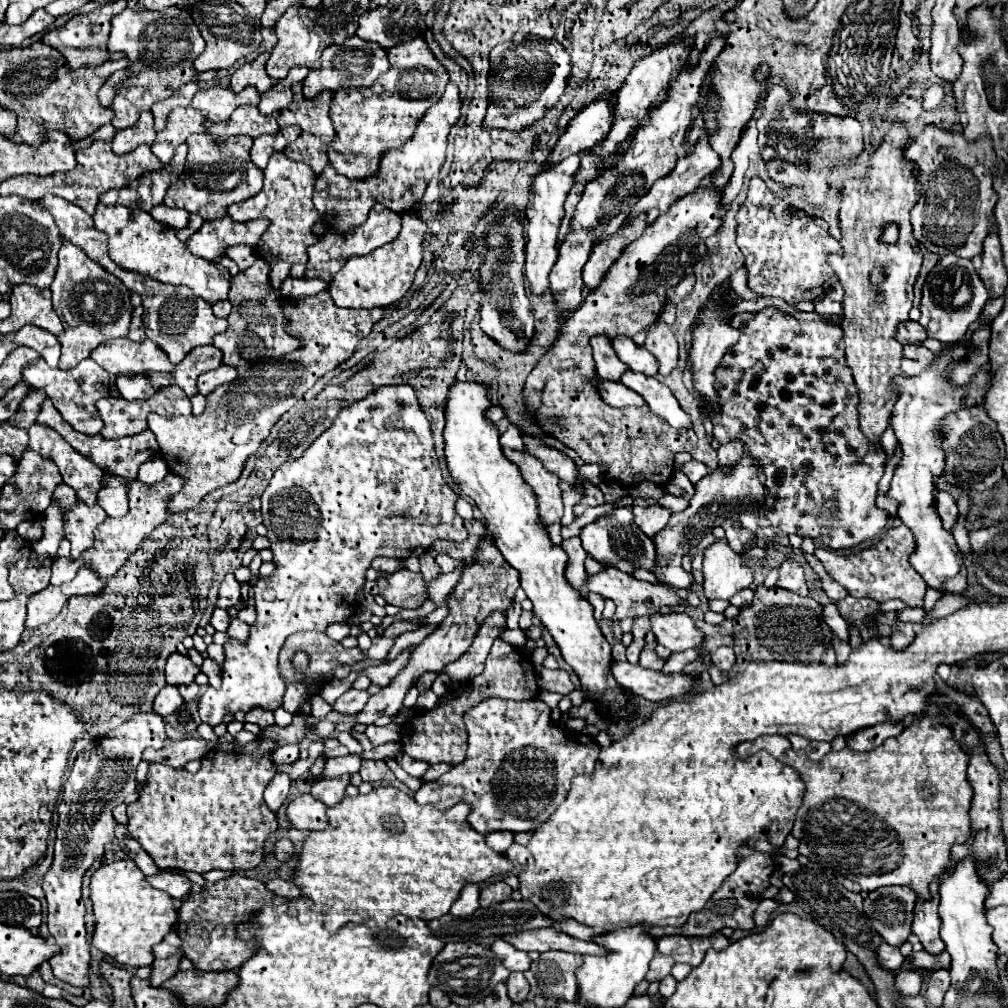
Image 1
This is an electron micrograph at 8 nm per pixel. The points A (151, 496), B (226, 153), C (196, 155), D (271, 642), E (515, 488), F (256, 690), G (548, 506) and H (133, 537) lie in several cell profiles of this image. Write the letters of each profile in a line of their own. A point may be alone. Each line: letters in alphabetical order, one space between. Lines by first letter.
A H
B C
D F
E
G

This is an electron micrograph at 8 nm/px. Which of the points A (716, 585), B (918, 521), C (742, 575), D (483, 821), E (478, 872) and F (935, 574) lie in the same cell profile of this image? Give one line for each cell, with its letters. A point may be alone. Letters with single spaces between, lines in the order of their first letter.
A C
B F
D
E

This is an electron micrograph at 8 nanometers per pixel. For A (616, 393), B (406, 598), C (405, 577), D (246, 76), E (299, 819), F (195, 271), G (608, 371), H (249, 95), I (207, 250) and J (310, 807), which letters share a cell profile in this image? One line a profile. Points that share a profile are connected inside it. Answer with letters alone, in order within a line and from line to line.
A
B C
D
E J
F
G
H
I

